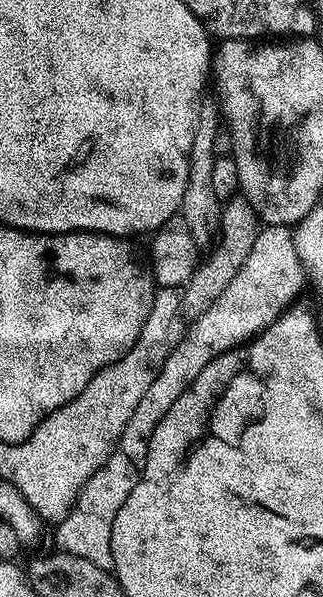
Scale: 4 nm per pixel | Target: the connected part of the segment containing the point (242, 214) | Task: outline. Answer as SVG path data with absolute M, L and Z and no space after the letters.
M236 197L228 199L222 204L219 212L217 238L210 248L212 251L208 255L206 252L205 258L196 267L193 277L189 277L186 287L182 288L182 314L184 316L198 317L205 314L213 305L213 301L217 301L217 297L221 297L221 293L225 293L229 281L233 281L233 277L237 277L241 265L245 265L245 257L249 257L249 253L253 249L253 241L257 241L260 230L260 217L247 199Z

